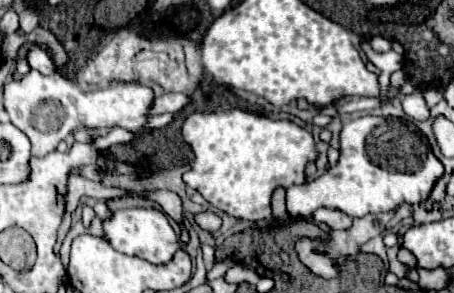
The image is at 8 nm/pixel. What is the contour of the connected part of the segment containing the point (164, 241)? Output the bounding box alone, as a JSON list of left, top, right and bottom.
[104,208,180,264]

